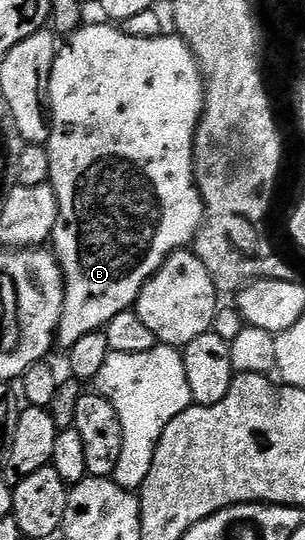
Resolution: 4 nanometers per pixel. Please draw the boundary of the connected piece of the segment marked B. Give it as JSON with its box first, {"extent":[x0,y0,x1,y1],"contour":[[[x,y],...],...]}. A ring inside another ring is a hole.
{"extent":[47,23,205,351],"contour":[[[100,23],[101,25],[82,24],[80,29],[76,29],[74,33],[68,34],[64,38],[63,44],[57,50],[57,58],[53,64],[51,71],[51,79],[49,80],[49,107],[51,110],[51,128],[49,130],[49,139],[47,148],[49,158],[51,159],[51,171],[49,172],[48,184],[53,186],[55,191],[55,199],[57,200],[57,222],[53,228],[51,238],[51,248],[57,255],[57,262],[61,264],[61,270],[65,276],[65,302],[63,303],[63,315],[59,319],[59,327],[57,328],[58,346],[62,345],[62,350],[67,351],[75,343],[79,343],[79,339],[88,333],[96,333],[104,330],[105,324],[111,319],[115,319],[115,315],[119,315],[123,311],[133,309],[137,303],[137,297],[141,293],[141,289],[152,279],[159,271],[159,267],[165,262],[172,253],[177,252],[194,244],[197,233],[201,230],[201,225],[205,222],[205,204],[201,198],[201,192],[197,190],[197,180],[193,174],[193,132],[197,130],[197,124],[201,121],[201,113],[205,110],[205,83],[201,79],[201,69],[197,65],[195,55],[189,50],[189,44],[179,35],[162,35],[159,37],[136,37],[135,35],[127,35],[116,24]]]}

